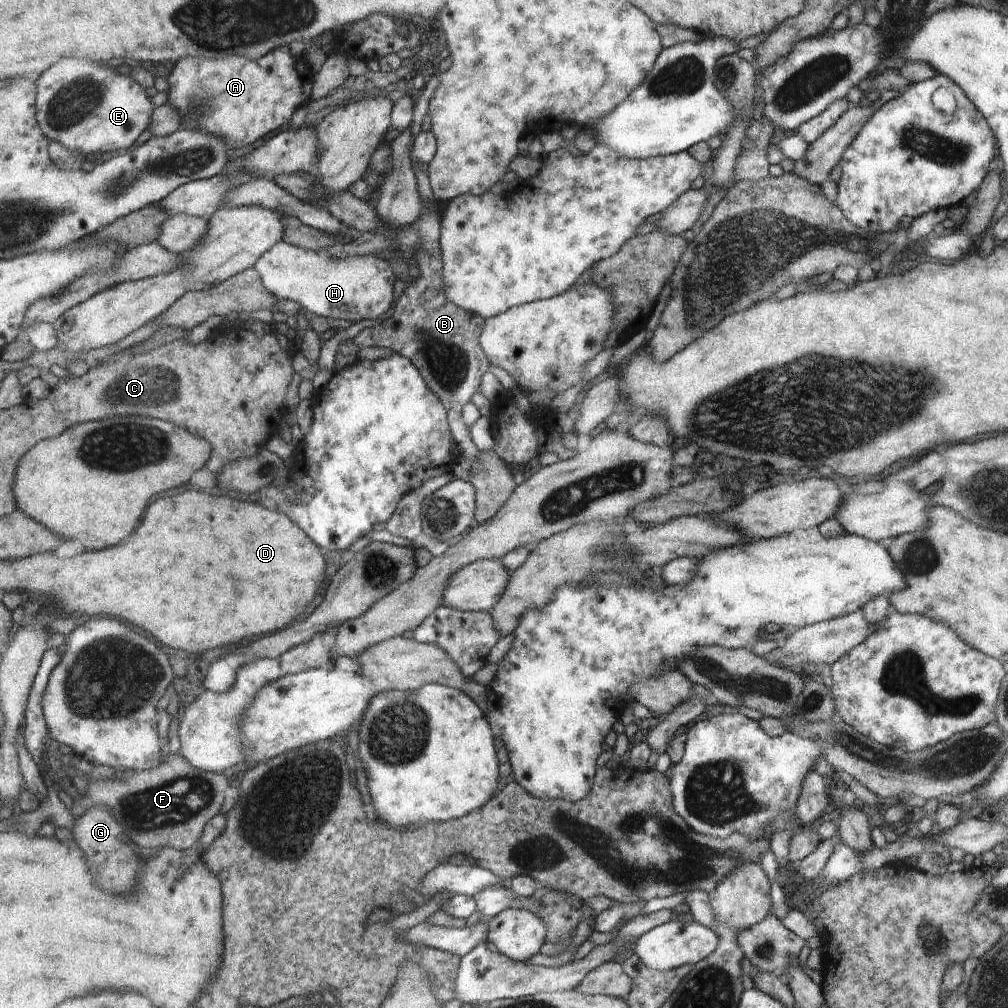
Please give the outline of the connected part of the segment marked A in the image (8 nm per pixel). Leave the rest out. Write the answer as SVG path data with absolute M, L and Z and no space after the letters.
M287 46L275 48L258 60L242 55L232 55L216 60L186 56L184 60L178 62L176 70L170 75L170 90L167 93L170 102L181 110L184 126L216 135L227 141L230 149L248 148L248 144L284 126L292 118L294 110L310 98L310 84L308 84L308 92L304 94L306 84L302 82L302 76L296 72L294 62L296 60Z

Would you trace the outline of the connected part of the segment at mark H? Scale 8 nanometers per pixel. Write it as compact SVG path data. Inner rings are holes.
M282 239L260 256L254 270L260 275L262 284L278 299L294 300L308 313L334 318L342 325L382 318L395 305L392 302L397 276L382 254L336 259L315 250L295 247Z

